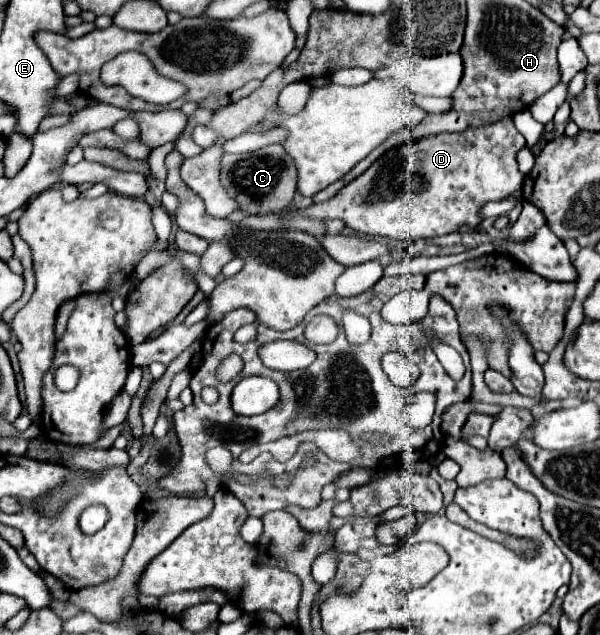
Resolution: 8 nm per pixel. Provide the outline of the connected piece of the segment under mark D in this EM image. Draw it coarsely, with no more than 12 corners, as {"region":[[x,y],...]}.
{"region":[[505,116],[375,160],[307,210],[395,240],[479,226],[523,186]]}

